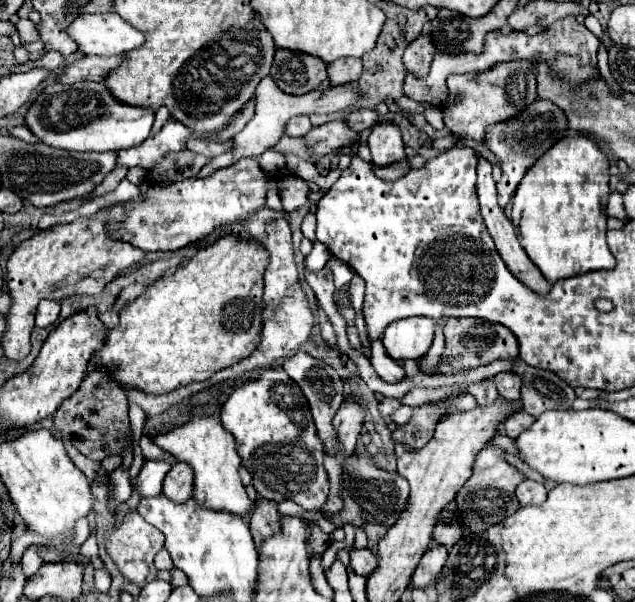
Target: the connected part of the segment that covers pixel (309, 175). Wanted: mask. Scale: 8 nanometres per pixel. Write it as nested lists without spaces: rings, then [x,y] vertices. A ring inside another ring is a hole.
[[[285,154],[287,160],[287,170],[303,180],[309,180],[317,184],[319,188],[330,188],[338,180],[341,172],[348,168],[351,162],[351,156],[343,155],[340,157],[338,168],[330,172],[330,176],[323,176],[317,172],[317,166],[307,160],[307,158],[299,158],[295,154]]]

